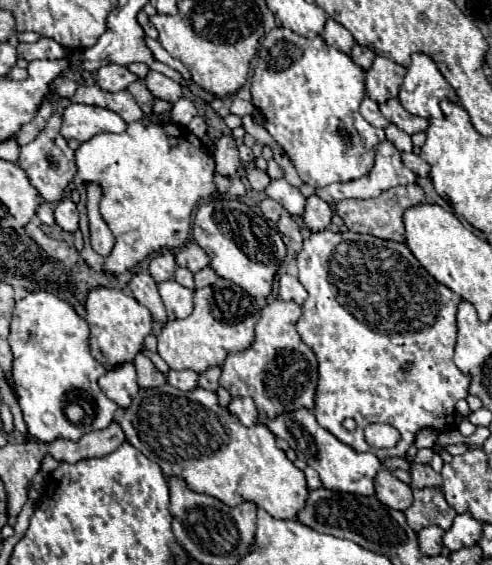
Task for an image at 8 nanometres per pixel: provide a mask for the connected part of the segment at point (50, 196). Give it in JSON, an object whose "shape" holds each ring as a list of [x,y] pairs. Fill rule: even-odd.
{"shape":[[[59,99],[57,107],[53,111],[53,115],[49,117],[47,125],[43,127],[43,131],[27,145],[19,147],[19,161],[17,165],[27,173],[29,183],[37,189],[37,193],[49,201],[49,203],[57,203],[63,199],[67,185],[73,181],[75,173],[77,173],[77,165],[75,165],[75,151],[69,149],[67,139],[61,135],[61,123],[63,123],[63,109],[69,107],[71,101],[69,99]]]}

